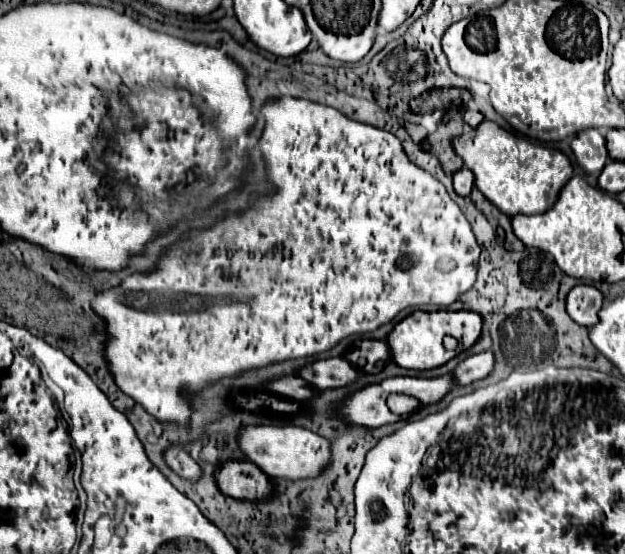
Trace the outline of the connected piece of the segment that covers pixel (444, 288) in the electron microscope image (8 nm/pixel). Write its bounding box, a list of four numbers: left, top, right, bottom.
[93,97,481,423]

